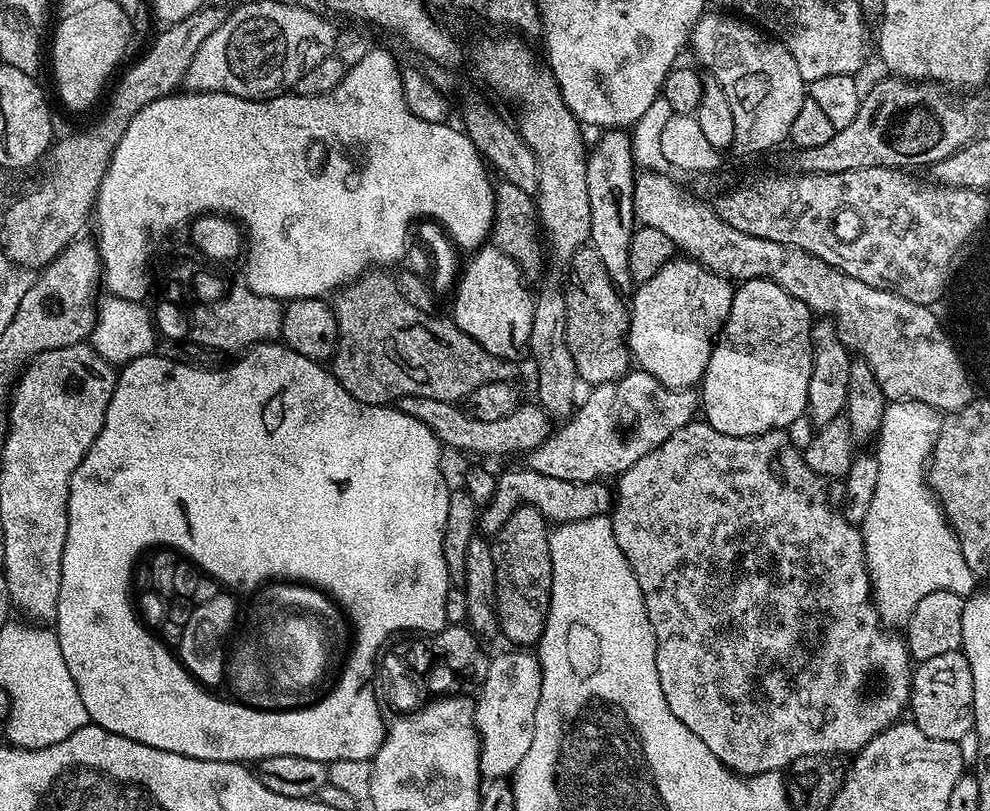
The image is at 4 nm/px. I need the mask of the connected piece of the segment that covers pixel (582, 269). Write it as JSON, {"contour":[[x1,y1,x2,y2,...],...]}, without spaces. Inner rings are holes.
{"contour":[[591,246,579,248,566,265,568,280,564,284,566,298,566,342,574,358,576,375,588,386,614,382,630,371,628,350,629,305,621,289,606,274,598,250]]}

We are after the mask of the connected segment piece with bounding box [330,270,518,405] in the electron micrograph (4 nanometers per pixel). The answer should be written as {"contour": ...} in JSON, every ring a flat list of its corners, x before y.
{"contour":[[369,270,351,284,344,285,334,296,338,334,336,350,330,357,330,371,351,396,367,404,391,405,402,396,456,402,461,399,460,392,470,394,483,384,515,381,517,361,503,360,482,350,482,346,478,346,478,342,474,342,474,338,470,338,470,334,462,331,447,315,436,316,410,306,410,302,402,298,397,277,388,272,391,271]]}

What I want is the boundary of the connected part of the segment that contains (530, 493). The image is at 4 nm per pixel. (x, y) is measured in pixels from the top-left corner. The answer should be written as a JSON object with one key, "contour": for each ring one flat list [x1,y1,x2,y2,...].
{"contour":[[521,466,496,476,494,494,490,502,483,505,478,512,478,532,485,538,495,538,498,530,506,526,506,518,518,510,518,506,529,504,544,515,544,519,553,525,566,522,589,520,595,516,603,516,610,508,610,488,607,483,575,484,572,480,550,478,546,474,538,474,532,468]]}

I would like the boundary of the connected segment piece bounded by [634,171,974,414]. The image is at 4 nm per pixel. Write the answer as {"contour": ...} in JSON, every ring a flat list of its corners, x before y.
{"contour":[[641,171,637,175,634,186,634,210,637,221,643,227,662,230,662,234,666,234,666,238,670,238,670,242,674,242,685,257,698,261,704,268,719,276,725,276,727,280,733,282,769,280,782,286,786,294,801,300,807,308,812,309,813,313,831,314,835,319,837,330,844,337,844,343,857,357,865,359,870,364,878,385,889,401,926,402,926,406,935,408,941,414,960,412,968,404,973,403,972,384,968,381,968,372,964,369,963,362,960,361,961,353,950,339,945,325,940,325,939,318,932,313,933,309,929,305,910,302,897,292,889,292,887,288,875,288,866,282,858,282,858,278,848,276,837,268,831,268,826,262,822,262,822,258,793,244,754,238,754,234,734,230,730,222,726,222,716,213,711,203,703,204,686,189,679,188,670,177,671,175,665,173,647,171]]}

